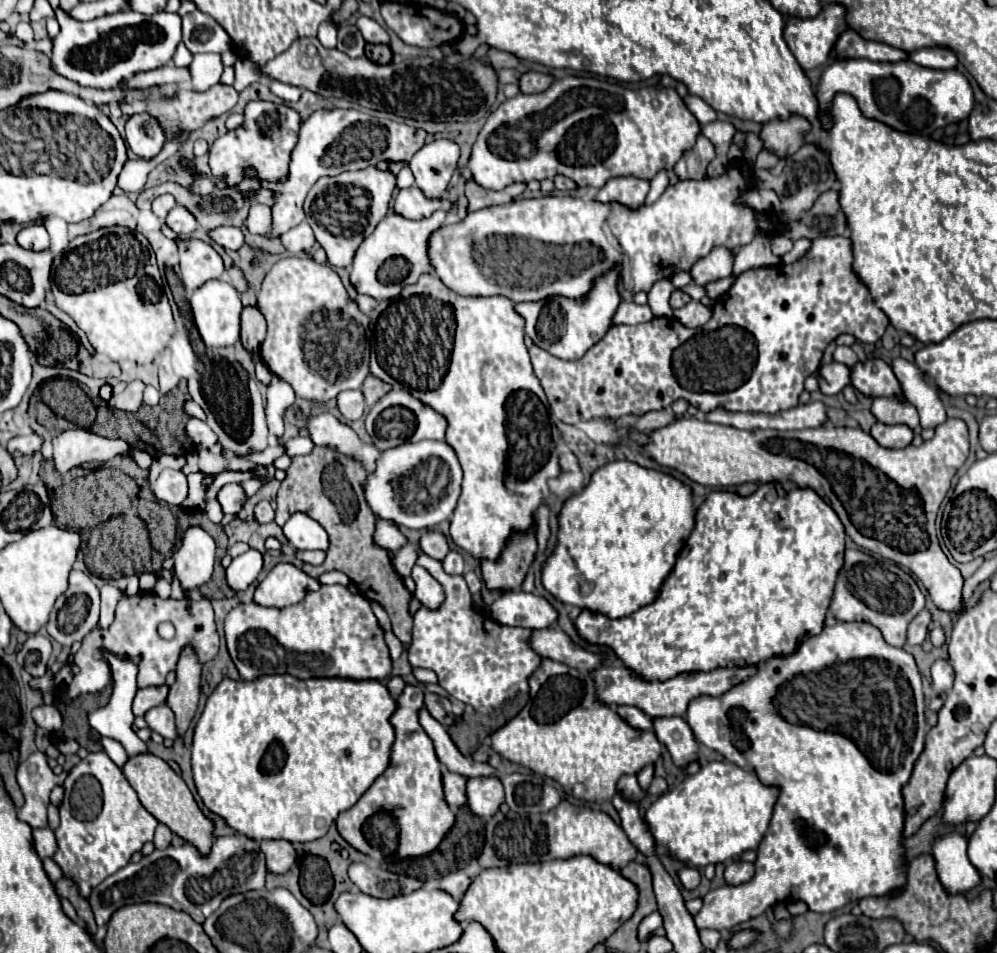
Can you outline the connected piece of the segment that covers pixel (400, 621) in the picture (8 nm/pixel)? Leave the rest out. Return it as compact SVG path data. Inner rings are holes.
M314 446L308 456L294 456L290 468L286 470L286 478L278 490L278 516L276 522L284 526L294 512L304 512L312 520L316 520L330 536L330 548L326 552L326 562L320 566L304 564L302 570L312 578L322 576L324 572L338 570L344 572L358 588L362 596L378 602L392 620L392 630L400 638L402 644L410 644L412 640L412 616L408 612L410 592L406 590L402 578L392 566L392 560L384 548L374 542L374 526L376 520L362 498L362 482L366 480L366 472L360 476L346 476L346 468L332 450L324 450L322 446Z

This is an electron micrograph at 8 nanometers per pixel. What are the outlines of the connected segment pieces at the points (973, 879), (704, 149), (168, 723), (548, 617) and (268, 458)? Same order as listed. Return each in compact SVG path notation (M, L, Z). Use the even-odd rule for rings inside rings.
M952 832L936 840L934 860L942 886L950 894L962 894L980 884L980 872L970 864L966 856L968 840Z
M698 134L696 144L690 150L686 150L686 154L682 154L682 158L674 166L674 172L682 180L684 178L702 180L706 178L706 166L714 158L716 158L716 146L704 134Z
M160 704L156 708L150 708L144 718L146 718L148 726L154 732L162 734L164 738L170 738L170 740L178 738L178 730L176 730L176 722L174 722L174 712L170 710L168 704Z
M504 592L492 606L490 616L506 626L522 626L532 630L544 630L558 622L556 608L542 596L534 596L528 592Z
M270 439L269 445L263 452L246 454L246 456L240 456L240 458L244 458L244 460L252 460L252 462L256 462L256 464L261 464L264 466L268 466L272 464L272 462L285 454L284 448L276 442L276 439ZM277 447L280 448L280 455L277 455Z

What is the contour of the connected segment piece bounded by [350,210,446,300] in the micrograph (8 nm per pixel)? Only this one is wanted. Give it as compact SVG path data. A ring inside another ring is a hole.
M442 210L434 212L430 218L424 218L424 220L408 220L408 218L402 218L400 214L396 212L390 212L374 230L374 234L370 234L370 238L366 238L362 242L362 246L356 250L356 256L354 256L354 264L352 264L352 272L350 272L350 282L354 284L354 288L358 290L358 294L368 294L376 300L380 298L396 298L402 288L406 284L416 284L420 274L424 272L434 272L432 268L432 262L430 262L430 256L428 256L428 250L430 250L430 236L432 232L436 232L438 228L444 226L444 220L446 220L446 214ZM392 256L402 256L402 258L408 258L412 262L412 270L410 266L404 266L408 272L404 274L406 282L382 282L378 278L378 268L384 260L392 258Z

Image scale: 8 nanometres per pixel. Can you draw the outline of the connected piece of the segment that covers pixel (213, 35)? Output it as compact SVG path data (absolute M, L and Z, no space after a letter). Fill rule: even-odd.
M194 10L182 18L182 40L192 54L232 50L232 40L222 26L206 12Z

